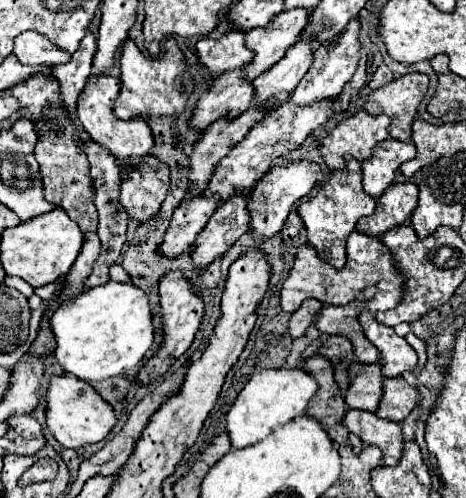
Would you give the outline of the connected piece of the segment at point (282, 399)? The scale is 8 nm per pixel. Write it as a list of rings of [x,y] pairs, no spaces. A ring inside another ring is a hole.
[[[282,367],[282,369],[264,369],[254,373],[244,389],[238,393],[232,409],[226,415],[226,429],[230,433],[230,441],[234,447],[242,449],[258,443],[270,431],[282,427],[286,421],[304,415],[310,397],[314,397],[318,389],[318,381],[306,373],[302,367]]]

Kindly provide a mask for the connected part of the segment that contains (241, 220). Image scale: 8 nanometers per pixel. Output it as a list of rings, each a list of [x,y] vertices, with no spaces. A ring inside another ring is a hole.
[[[242,193],[230,197],[226,205],[218,205],[218,209],[198,235],[194,251],[196,267],[206,267],[216,257],[224,255],[232,247],[232,243],[248,231],[250,211],[246,209],[246,205],[248,197],[242,197]]]

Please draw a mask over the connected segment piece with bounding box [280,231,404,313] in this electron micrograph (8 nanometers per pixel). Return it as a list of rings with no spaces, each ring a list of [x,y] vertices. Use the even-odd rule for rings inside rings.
[[[354,231],[346,239],[346,251],[348,251],[346,267],[336,271],[330,263],[318,257],[314,247],[300,247],[296,253],[294,267],[282,283],[282,291],[280,291],[282,309],[288,313],[294,313],[302,305],[302,301],[310,297],[320,299],[322,303],[346,305],[354,301],[366,287],[376,287],[376,297],[370,301],[368,311],[388,311],[388,309],[398,307],[398,301],[402,299],[402,293],[404,293],[404,277],[398,271],[396,261],[390,255],[390,249],[382,245],[380,239]]]

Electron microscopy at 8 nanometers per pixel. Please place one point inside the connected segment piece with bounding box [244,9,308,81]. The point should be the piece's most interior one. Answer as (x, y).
(270, 43)

